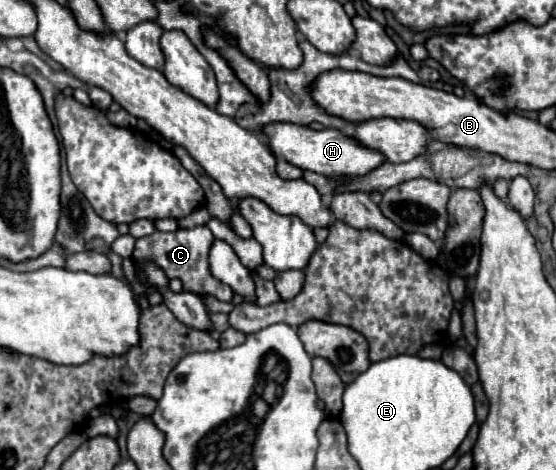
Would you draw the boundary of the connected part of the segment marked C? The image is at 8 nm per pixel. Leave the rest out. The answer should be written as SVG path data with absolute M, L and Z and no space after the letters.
M200 225L194 229L178 229L174 233L162 233L162 231L154 231L148 237L142 237L136 241L134 253L132 253L132 261L154 261L154 265L158 265L168 279L180 279L182 281L182 289L200 297L216 297L218 301L232 301L234 291L212 277L210 267L208 267L208 249L214 241L214 235L208 227Z

